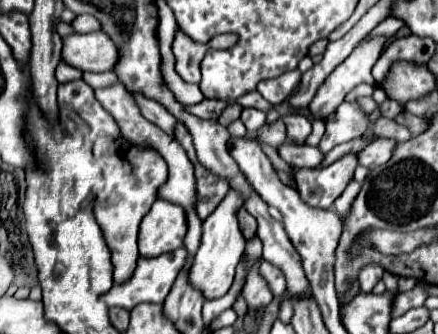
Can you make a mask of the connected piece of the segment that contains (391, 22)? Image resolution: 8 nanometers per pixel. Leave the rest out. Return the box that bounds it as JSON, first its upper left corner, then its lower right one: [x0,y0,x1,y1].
[369,16,405,38]

